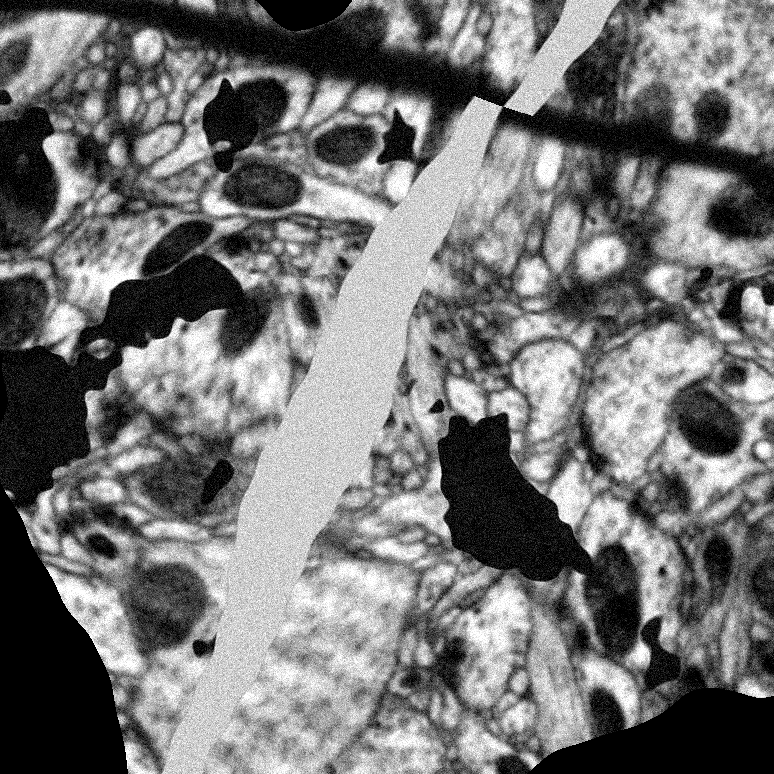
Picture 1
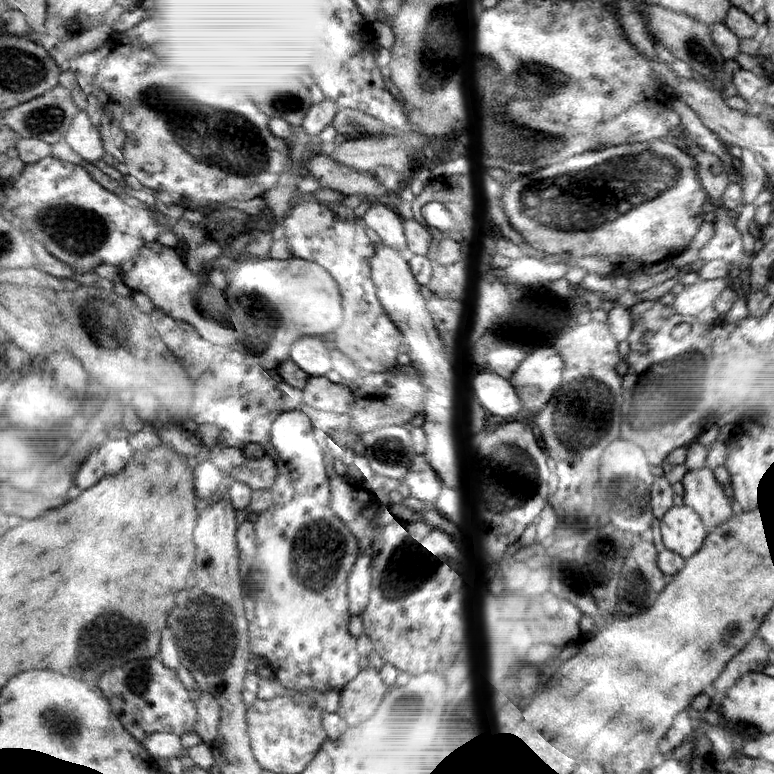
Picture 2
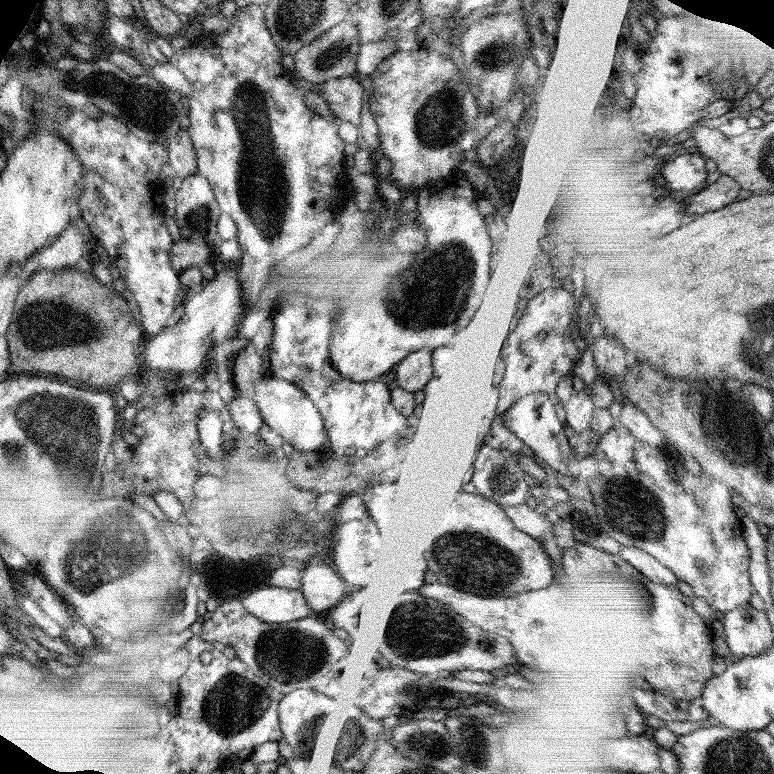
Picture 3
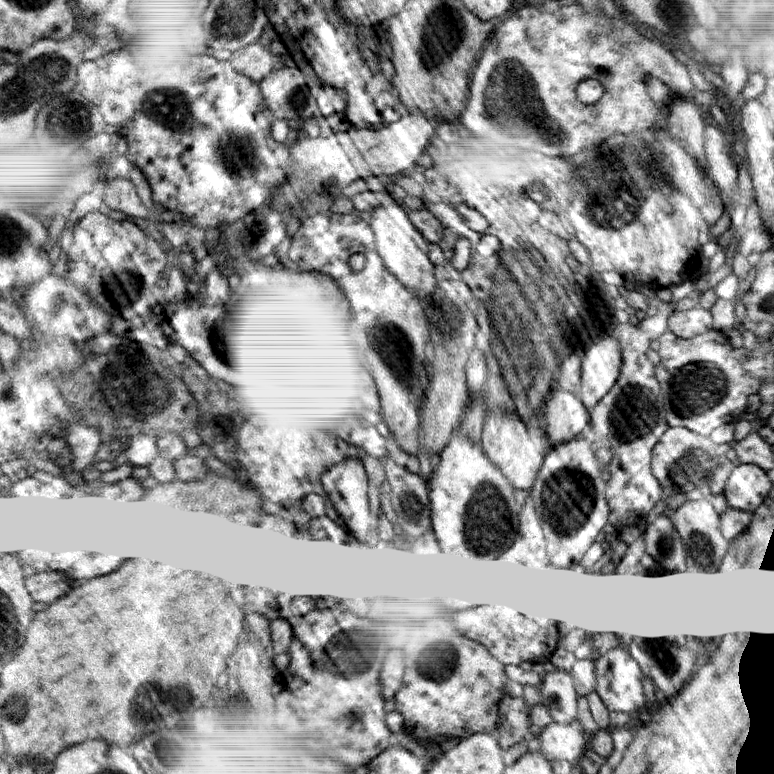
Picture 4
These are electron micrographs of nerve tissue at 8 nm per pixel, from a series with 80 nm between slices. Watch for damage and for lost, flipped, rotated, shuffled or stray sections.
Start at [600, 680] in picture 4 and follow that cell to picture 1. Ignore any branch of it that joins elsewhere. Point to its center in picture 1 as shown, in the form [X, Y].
[147, 47]

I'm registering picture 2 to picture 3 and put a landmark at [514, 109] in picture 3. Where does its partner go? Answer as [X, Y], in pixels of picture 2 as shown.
[46, 282]

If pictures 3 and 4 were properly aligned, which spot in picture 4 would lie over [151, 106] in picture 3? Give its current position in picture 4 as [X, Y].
[228, 17]

